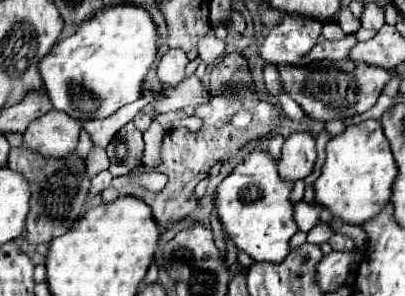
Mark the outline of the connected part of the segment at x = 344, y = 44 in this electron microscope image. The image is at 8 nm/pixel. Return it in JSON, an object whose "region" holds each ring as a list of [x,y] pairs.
{"region":[[[348,34],[342,40],[324,40],[318,42],[306,56],[302,56],[302,60],[294,66],[302,66],[302,64],[310,64],[310,62],[318,62],[324,58],[332,58],[332,60],[346,60],[350,48],[356,44],[354,34]]]}

